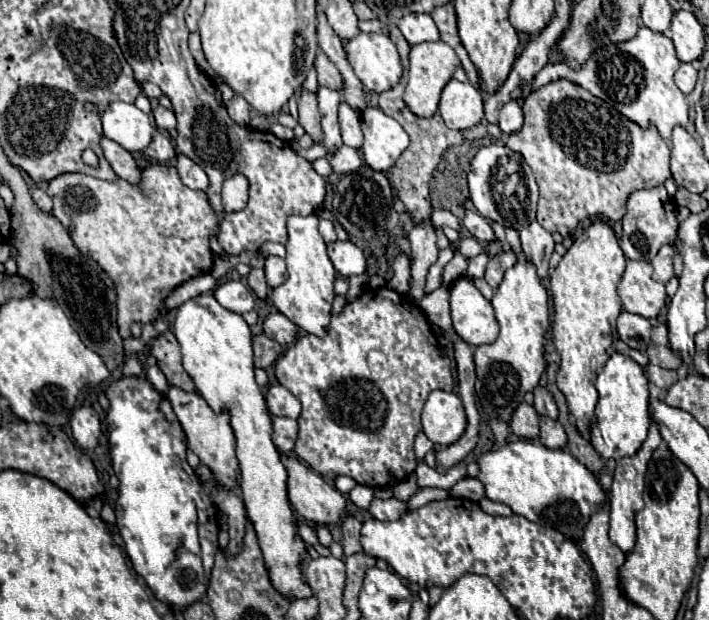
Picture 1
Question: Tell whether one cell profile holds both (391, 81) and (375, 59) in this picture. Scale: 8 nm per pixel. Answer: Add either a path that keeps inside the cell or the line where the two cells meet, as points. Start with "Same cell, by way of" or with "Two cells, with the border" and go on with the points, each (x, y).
Same cell, by way of (392, 79)

